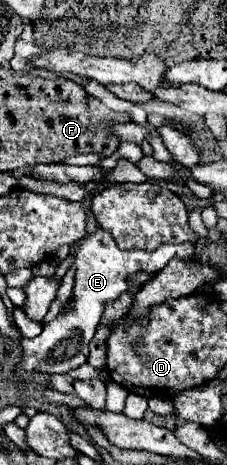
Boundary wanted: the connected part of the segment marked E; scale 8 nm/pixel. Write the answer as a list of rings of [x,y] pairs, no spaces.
[[[98,227],[94,233],[86,235],[84,239],[70,245],[76,249],[70,271],[74,271],[74,287],[72,297],[66,303],[66,307],[58,313],[54,321],[44,325],[42,333],[34,339],[24,339],[20,343],[22,349],[22,363],[18,369],[22,371],[38,371],[38,373],[68,373],[88,359],[88,345],[96,333],[96,327],[100,323],[100,317],[104,315],[104,305],[116,301],[120,293],[126,293],[130,289],[132,277],[138,273],[154,275],[160,271],[170,259],[184,259],[188,261],[194,255],[196,243],[180,243],[170,245],[164,243],[156,251],[122,251],[114,241],[112,235]]]

